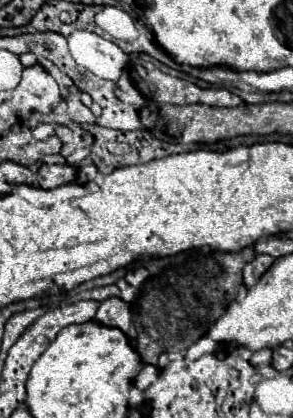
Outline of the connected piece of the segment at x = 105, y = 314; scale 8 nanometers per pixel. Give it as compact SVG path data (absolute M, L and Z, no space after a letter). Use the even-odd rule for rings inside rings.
M109 297L109 299L101 301L95 319L103 325L123 329L127 333L129 341L133 341L133 337L131 337L131 311L129 311L129 305L125 301L121 301L119 297Z

